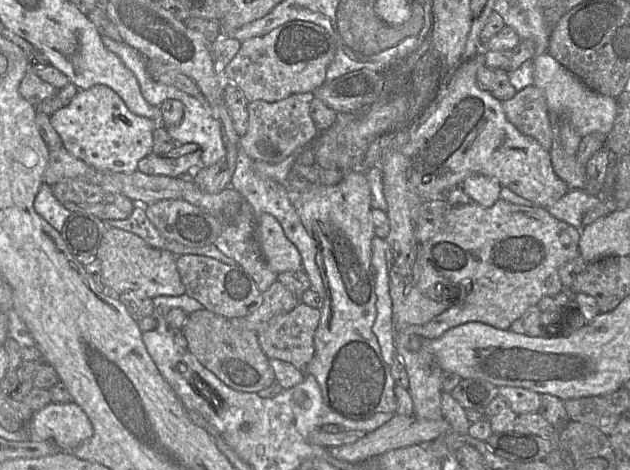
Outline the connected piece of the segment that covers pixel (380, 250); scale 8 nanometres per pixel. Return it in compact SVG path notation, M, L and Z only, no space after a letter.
M375 236L371 242L371 249L377 311L372 331L377 338L384 361L391 367L396 357L396 346L393 306L389 293L389 275L386 264L386 240Z

